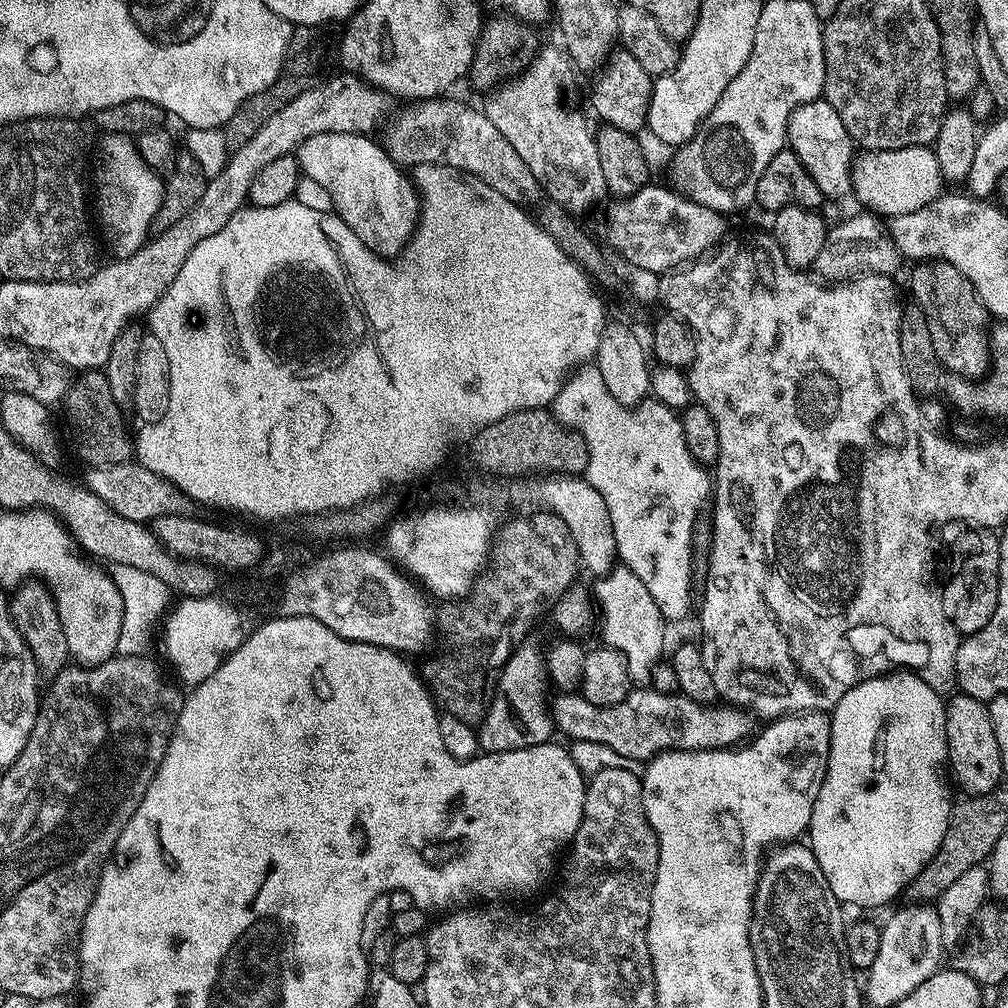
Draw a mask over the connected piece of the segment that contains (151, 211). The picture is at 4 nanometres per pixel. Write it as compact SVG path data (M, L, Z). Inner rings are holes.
M105 135L103 139L104 149L100 156L105 169L96 172L96 184L100 189L94 192L94 208L100 211L103 243L105 240L113 252L111 255L119 258L134 254L150 238L154 214L158 214L158 206L162 206L164 180L142 162L129 137Z

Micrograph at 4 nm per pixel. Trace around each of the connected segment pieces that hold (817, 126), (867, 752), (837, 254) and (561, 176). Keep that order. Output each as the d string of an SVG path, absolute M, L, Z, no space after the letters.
M821 98L799 104L788 120L787 147L806 166L810 178L822 190L825 201L840 200L851 193L852 169L854 163L854 145L846 126L842 126L842 118L838 118L838 110Z
M893 670L883 676L876 676L873 680L861 680L850 690L846 690L846 694L842 694L836 707L831 709L832 733L830 734L828 769L826 778L822 782L822 790L818 790L818 798L814 798L814 810L810 814L806 840L818 866L822 866L822 874L826 874L826 882L830 882L830 890L834 898L838 898L841 905L853 904L856 908L880 908L883 904L890 903L895 896L899 897L903 893L906 885L926 866L926 862L934 858L938 846L942 846L942 837L946 835L946 826L954 803L953 789L950 787L950 772L946 767L948 743L946 742L944 705L945 701L941 693L926 686L926 682L922 682L922 678L915 672Z
M860 210L857 216L848 216L841 224L833 223L829 227L828 237L818 253L814 268L821 277L841 281L865 274L892 276L899 270L900 263L900 250L893 242L885 221L871 211Z
M541 47L523 72L493 87L487 93L489 96L482 104L482 111L486 118L494 122L495 129L506 138L507 142L510 142L510 145L514 146L549 201L560 204L565 210L584 212L598 203L603 196L607 197L609 191L606 178L602 178L602 162L598 162L598 146L593 125L588 125L587 118L578 109L571 108L567 98L564 97L571 94L572 87L576 84L577 73L574 71L568 53L559 47L556 48Z

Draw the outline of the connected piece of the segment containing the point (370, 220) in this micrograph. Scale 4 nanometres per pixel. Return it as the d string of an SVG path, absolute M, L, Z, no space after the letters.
M347 132L346 134L314 134L306 138L306 142L298 149L300 171L305 176L314 178L329 193L332 199L332 207L338 213L340 219L358 234L360 241L381 258L399 257L408 247L410 241L416 235L416 227L420 223L422 200L416 190L416 185L411 179L404 180L402 168L389 156L387 147L379 148L372 141L373 137L359 132Z

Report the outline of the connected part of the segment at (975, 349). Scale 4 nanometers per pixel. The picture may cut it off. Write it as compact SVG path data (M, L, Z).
M925 260L913 268L916 269L912 272L911 299L922 310L922 314L926 314L930 338L934 342L934 354L938 354L941 365L959 376L982 376L990 363L990 314L978 298L974 286L970 286L970 278L966 278L962 270L954 270L954 266L945 260Z

